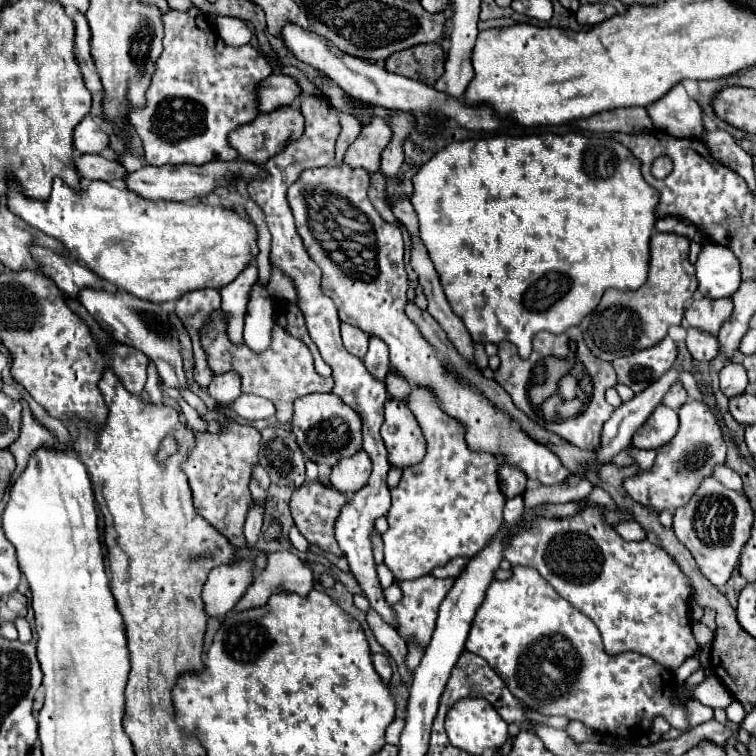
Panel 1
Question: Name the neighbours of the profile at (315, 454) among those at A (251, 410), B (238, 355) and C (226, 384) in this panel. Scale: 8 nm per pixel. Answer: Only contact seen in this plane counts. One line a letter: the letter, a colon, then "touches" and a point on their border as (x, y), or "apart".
A: apart
B: touches (304, 396)
C: apart

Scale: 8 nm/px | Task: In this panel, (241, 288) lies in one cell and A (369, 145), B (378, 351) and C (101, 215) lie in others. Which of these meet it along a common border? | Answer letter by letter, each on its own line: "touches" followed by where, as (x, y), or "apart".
A: apart
B: apart
C: touches (237, 276)

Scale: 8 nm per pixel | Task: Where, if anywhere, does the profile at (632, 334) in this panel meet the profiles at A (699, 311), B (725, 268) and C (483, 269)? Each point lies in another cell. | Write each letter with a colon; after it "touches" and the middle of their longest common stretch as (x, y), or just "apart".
A: touches (685, 310)
B: touches (695, 276)
C: touches (624, 289)

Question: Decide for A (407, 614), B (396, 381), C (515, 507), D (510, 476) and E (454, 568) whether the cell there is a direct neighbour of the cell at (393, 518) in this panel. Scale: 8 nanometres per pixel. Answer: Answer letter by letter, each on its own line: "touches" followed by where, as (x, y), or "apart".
A: touches (414, 578)
B: touches (408, 393)
C: touches (502, 510)
D: touches (497, 481)
E: touches (450, 560)

